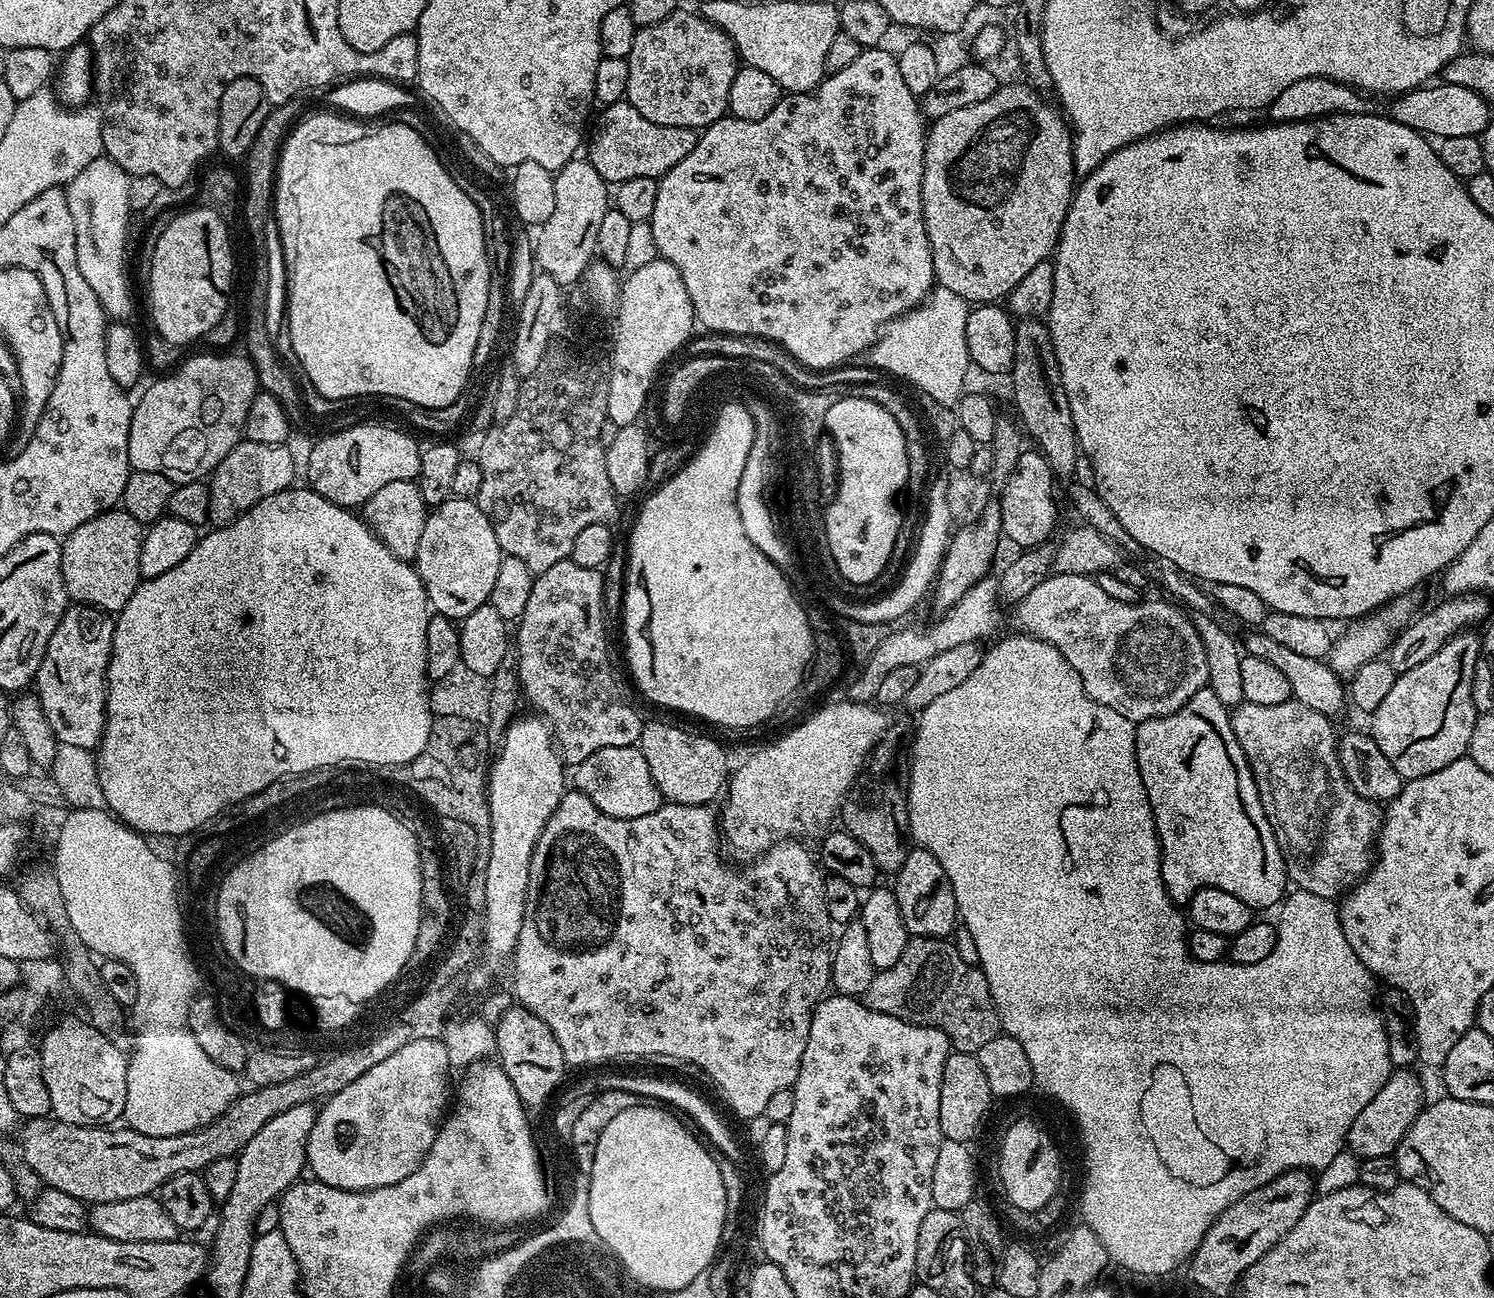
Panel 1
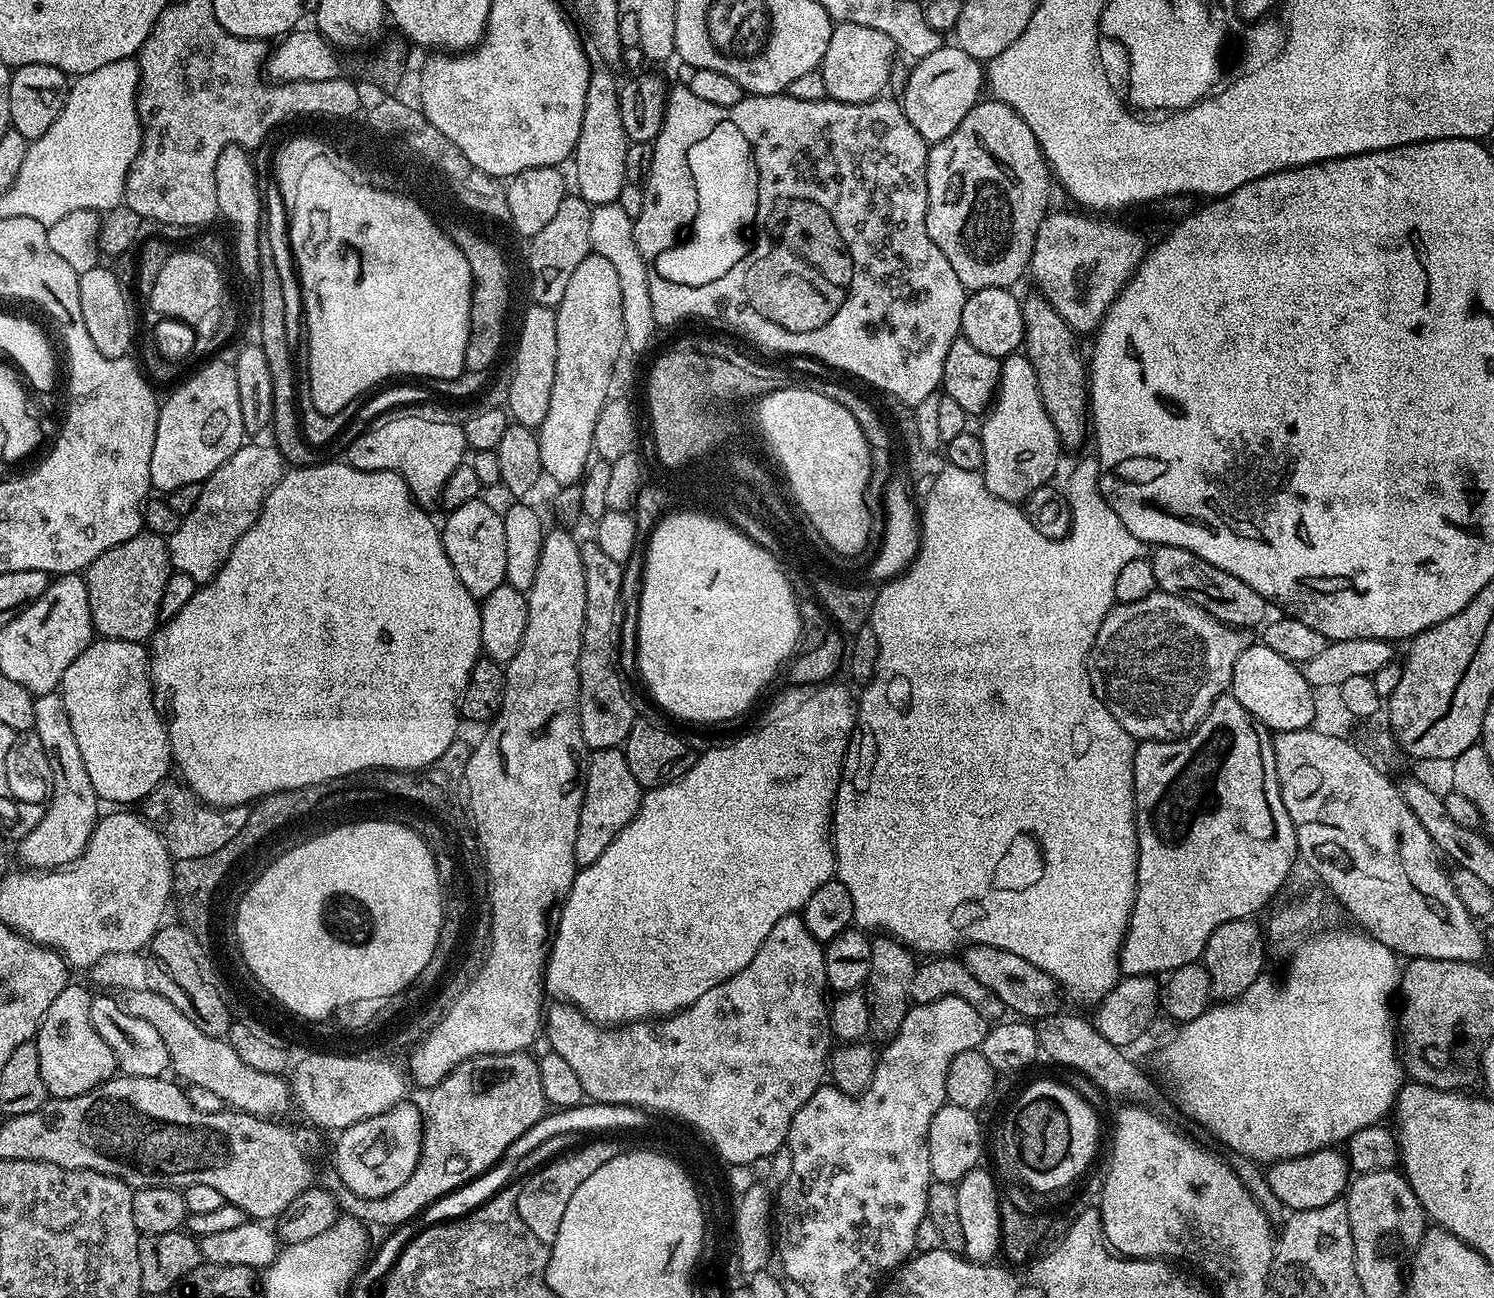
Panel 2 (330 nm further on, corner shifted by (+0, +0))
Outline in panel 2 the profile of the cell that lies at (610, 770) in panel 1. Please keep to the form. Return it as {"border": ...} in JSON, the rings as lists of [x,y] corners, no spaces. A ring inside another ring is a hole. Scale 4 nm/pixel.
{"border":[[[620,748],[595,750],[587,757],[584,797],[578,818],[578,834],[574,842],[574,858],[577,865],[598,862],[606,846],[610,846],[610,842],[614,842],[614,838],[618,838],[621,830],[636,817],[641,799],[641,786],[634,778],[634,774],[630,774],[630,766]]]}

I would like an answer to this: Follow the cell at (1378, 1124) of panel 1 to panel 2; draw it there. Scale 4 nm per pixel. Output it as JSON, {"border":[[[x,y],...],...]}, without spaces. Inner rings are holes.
{"border":[[[1339,1147],[1318,1148],[1305,1156],[1289,1156],[1281,1158],[1267,1169],[1266,1175],[1270,1189],[1292,1212],[1302,1210],[1318,1210],[1318,1206],[1326,1206],[1330,1202],[1341,1199],[1347,1193],[1350,1183],[1348,1158]]]}

